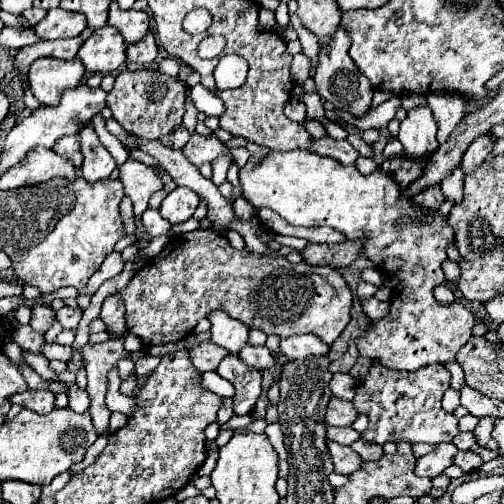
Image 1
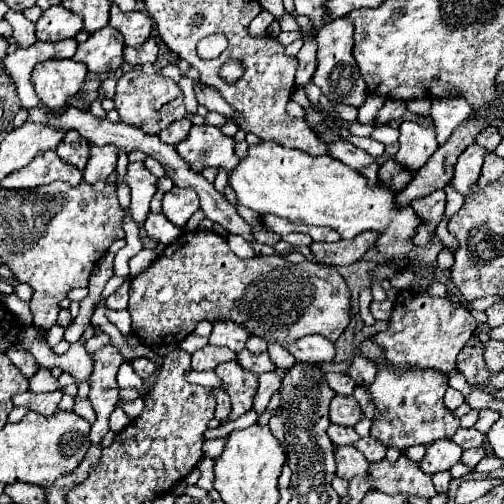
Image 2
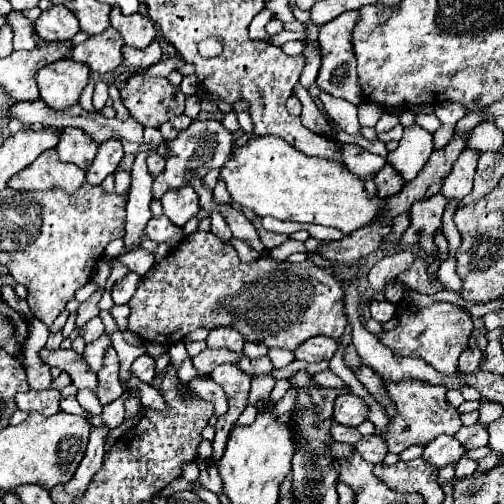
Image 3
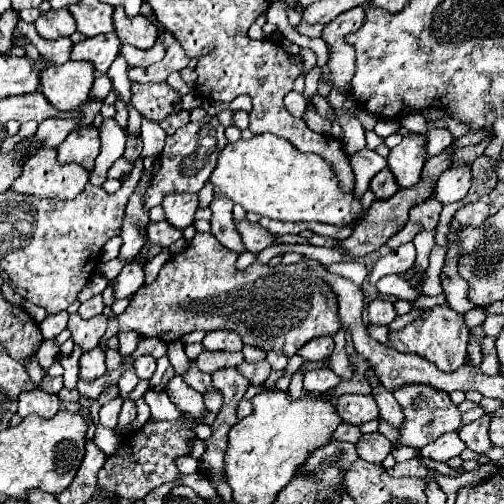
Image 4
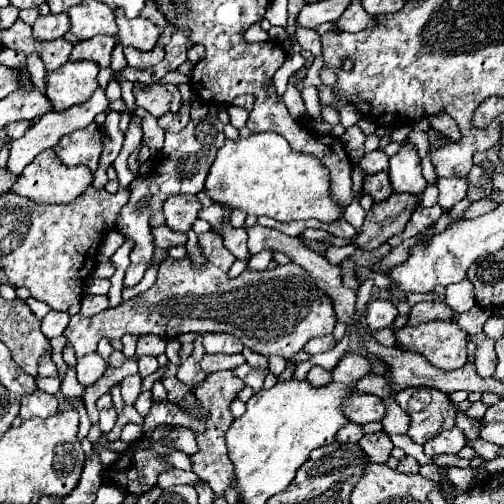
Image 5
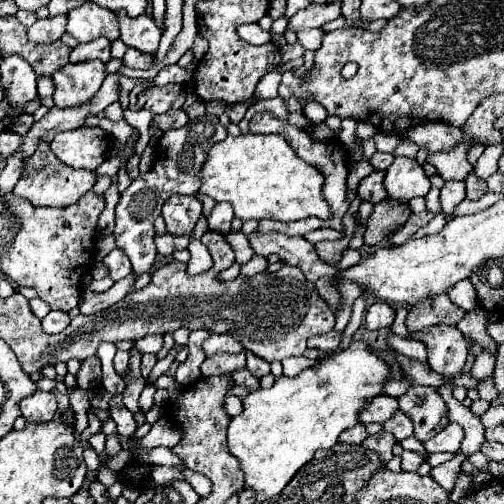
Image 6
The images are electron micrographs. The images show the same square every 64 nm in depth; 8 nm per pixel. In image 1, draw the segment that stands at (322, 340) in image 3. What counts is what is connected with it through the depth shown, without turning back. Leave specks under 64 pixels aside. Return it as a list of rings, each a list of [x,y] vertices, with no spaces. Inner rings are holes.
[[[312,334],[302,336],[290,336],[280,340],[280,352],[288,360],[304,360],[308,356],[322,356],[328,354],[328,346],[322,340],[316,340]]]

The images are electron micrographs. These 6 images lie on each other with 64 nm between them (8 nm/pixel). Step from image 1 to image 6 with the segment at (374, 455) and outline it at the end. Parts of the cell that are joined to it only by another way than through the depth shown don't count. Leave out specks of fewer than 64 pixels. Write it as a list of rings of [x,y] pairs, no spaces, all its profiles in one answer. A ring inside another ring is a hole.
[[[378,432],[378,434],[374,434],[374,436],[368,436],[364,442],[362,442],[362,446],[366,446],[368,450],[374,450],[378,456],[380,456],[380,460],[386,464],[394,454],[392,454],[392,446],[396,444],[396,438],[390,434],[390,432]]]

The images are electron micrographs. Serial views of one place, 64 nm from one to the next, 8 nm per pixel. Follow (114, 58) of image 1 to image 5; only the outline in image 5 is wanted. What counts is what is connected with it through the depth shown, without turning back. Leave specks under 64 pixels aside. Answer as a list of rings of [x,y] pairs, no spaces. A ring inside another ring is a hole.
[[[94,36],[90,40],[82,40],[74,46],[70,60],[92,60],[96,62],[100,68],[108,68],[110,66],[110,54],[116,46],[116,36]]]

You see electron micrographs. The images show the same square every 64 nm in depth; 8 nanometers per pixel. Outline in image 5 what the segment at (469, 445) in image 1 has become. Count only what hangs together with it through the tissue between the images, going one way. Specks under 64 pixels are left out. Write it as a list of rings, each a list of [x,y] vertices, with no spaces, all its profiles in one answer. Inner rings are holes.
[[[476,438],[476,440],[470,440],[468,442],[474,450],[476,450],[476,454],[478,456],[482,456],[484,460],[492,460],[492,458],[496,458],[496,454],[498,454],[498,450],[500,450],[500,446],[496,446],[496,444],[492,444],[492,442],[486,442],[484,438]]]

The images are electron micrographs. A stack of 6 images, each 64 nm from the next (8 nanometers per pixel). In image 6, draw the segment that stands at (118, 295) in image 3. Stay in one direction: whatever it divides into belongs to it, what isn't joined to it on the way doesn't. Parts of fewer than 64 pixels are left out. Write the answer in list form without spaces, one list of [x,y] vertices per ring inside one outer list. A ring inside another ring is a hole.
[[[206,114],[202,118],[190,120],[184,128],[168,130],[162,134],[158,144],[158,158],[150,172],[140,174],[132,180],[128,190],[120,196],[120,202],[116,206],[116,226],[114,236],[118,248],[122,248],[130,262],[132,262],[132,274],[140,276],[148,272],[156,258],[156,246],[154,246],[154,220],[160,216],[162,204],[176,192],[198,192],[200,188],[200,170],[202,164],[208,158],[208,152],[214,144],[222,142],[228,136],[226,128],[220,124],[218,116]]]

